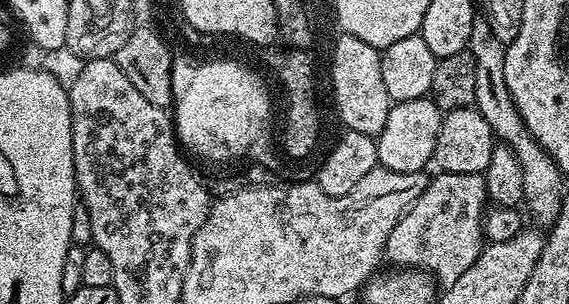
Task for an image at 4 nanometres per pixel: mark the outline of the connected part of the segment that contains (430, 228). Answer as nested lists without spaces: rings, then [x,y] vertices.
[[[439,171],[428,182],[413,206],[393,225],[385,252],[386,262],[396,263],[399,269],[426,271],[436,284],[457,281],[485,246],[484,216],[489,207],[486,181],[477,173]]]

